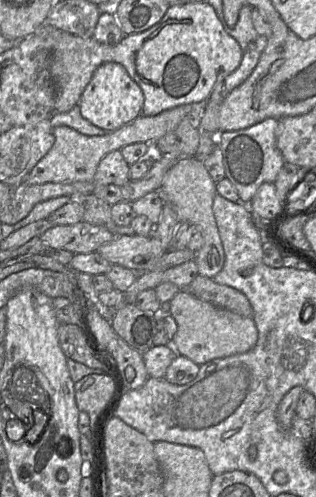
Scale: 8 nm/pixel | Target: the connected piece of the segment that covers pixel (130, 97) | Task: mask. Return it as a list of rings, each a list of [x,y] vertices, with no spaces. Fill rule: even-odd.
[[[106,62],[94,71],[77,105],[83,118],[110,132],[130,123],[142,114],[143,102],[143,92],[127,70],[119,63]]]

